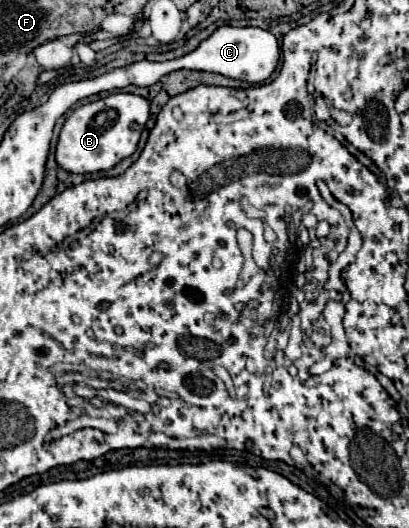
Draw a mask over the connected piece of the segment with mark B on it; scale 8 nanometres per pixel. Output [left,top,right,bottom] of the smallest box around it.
[56,93,150,173]

